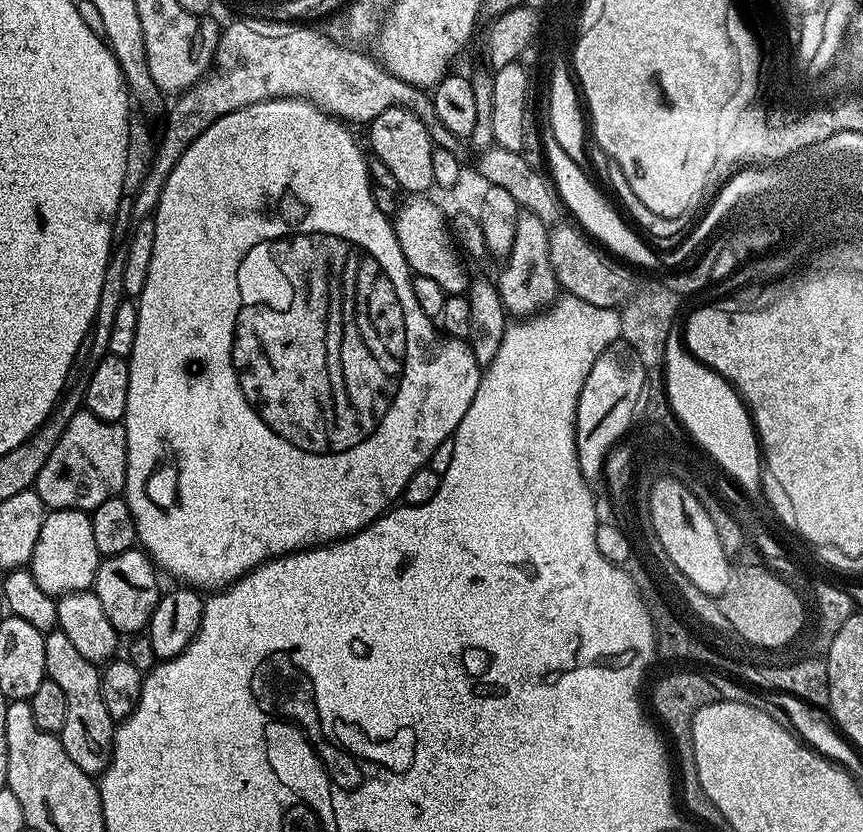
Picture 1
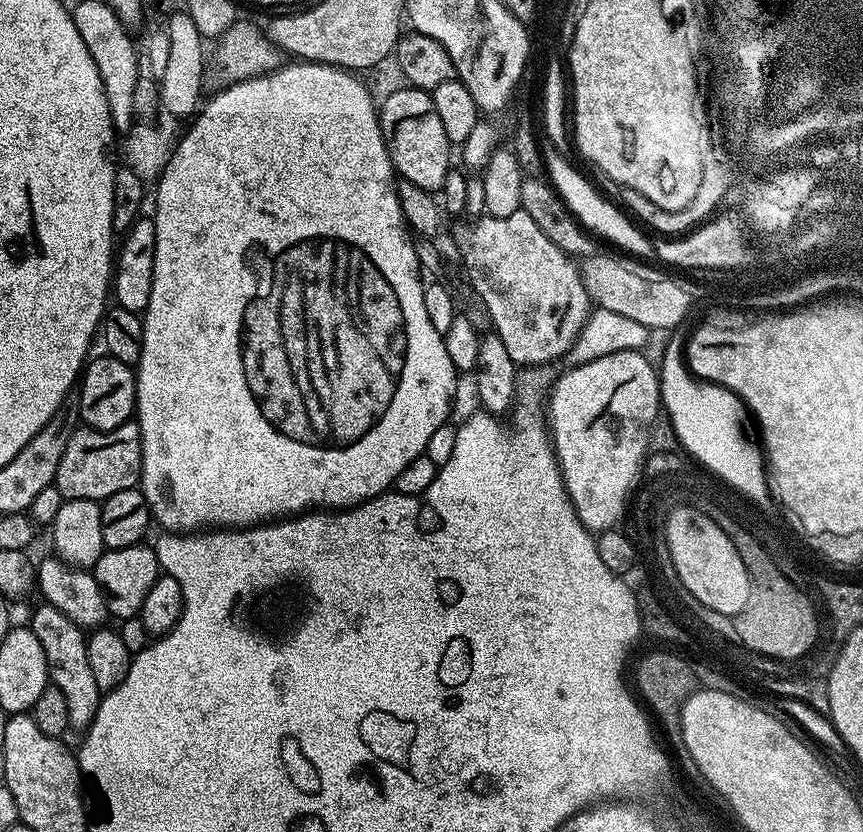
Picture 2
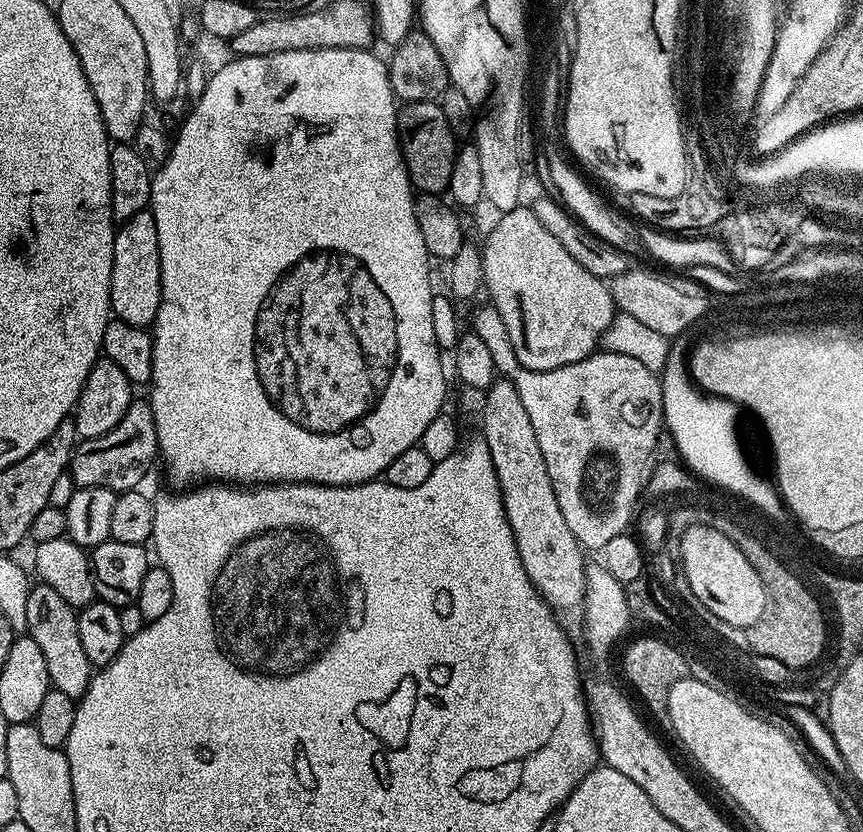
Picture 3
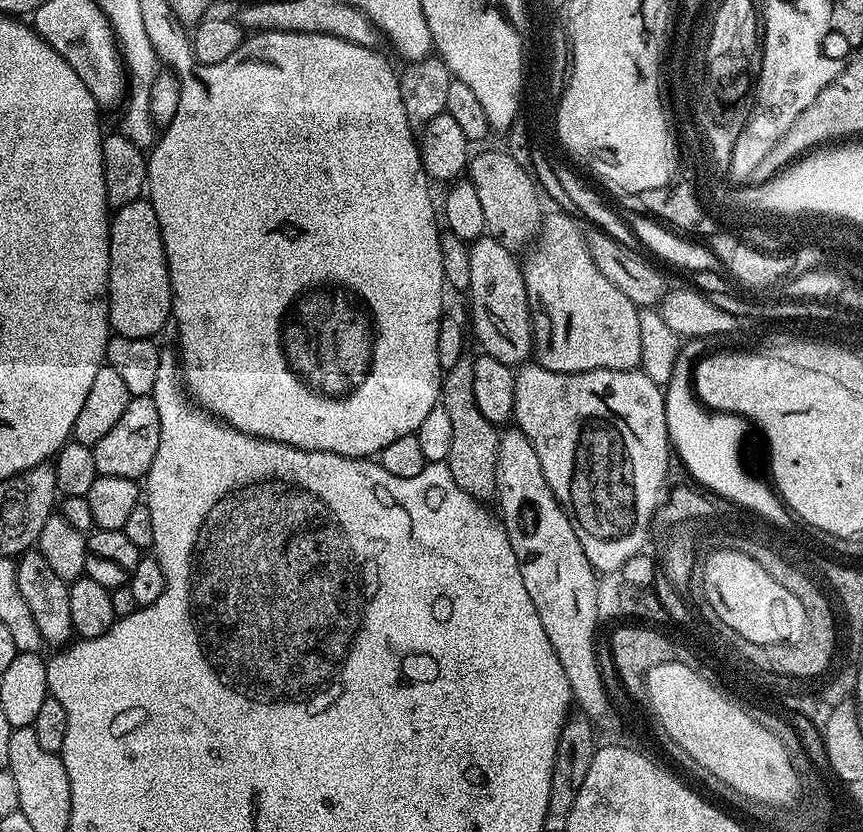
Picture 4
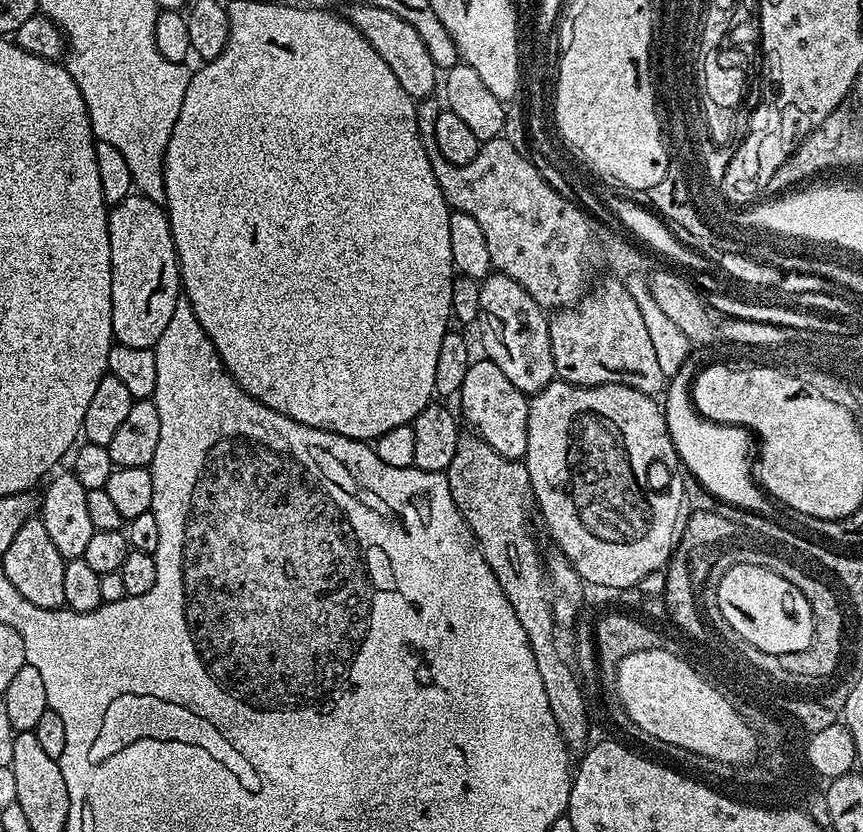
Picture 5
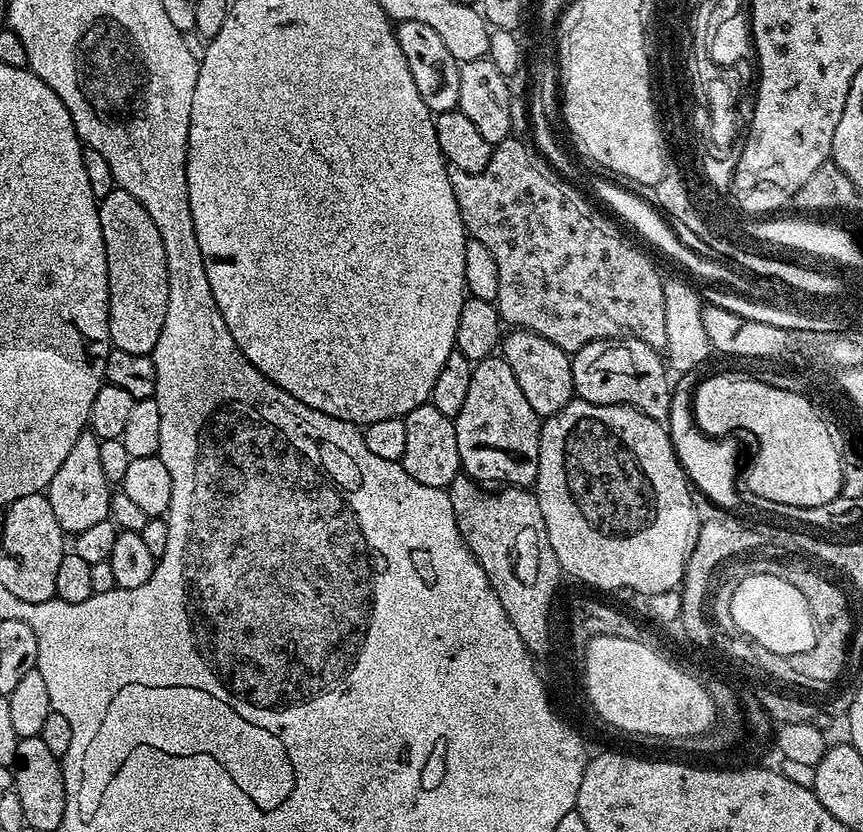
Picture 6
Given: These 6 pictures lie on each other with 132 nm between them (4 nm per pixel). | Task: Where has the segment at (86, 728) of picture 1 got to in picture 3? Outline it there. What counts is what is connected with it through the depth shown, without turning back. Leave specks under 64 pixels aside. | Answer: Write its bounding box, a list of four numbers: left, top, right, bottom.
[26,582,94,701]

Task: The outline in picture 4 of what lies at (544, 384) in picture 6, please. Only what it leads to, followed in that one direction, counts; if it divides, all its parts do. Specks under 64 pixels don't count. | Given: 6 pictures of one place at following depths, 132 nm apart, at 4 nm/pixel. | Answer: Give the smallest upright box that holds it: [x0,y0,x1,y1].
[468,235,534,366]

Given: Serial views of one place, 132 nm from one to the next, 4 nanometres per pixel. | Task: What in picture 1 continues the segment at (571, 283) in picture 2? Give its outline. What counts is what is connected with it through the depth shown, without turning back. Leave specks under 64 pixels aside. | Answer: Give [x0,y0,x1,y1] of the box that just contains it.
[494,211,558,318]

